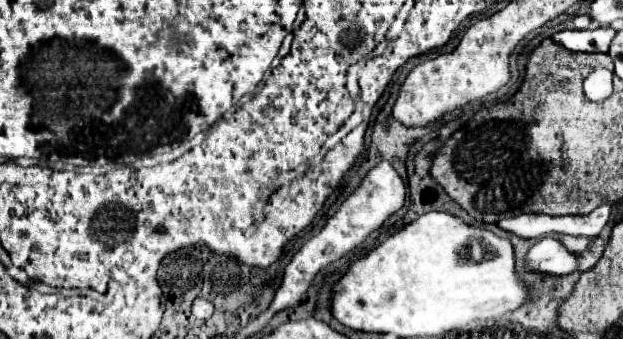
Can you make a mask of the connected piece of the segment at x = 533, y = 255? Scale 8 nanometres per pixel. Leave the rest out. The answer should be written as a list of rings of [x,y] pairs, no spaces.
[[[545,237],[537,241],[527,253],[529,269],[549,273],[549,275],[567,275],[573,273],[579,265],[577,253],[569,251],[559,239]]]

